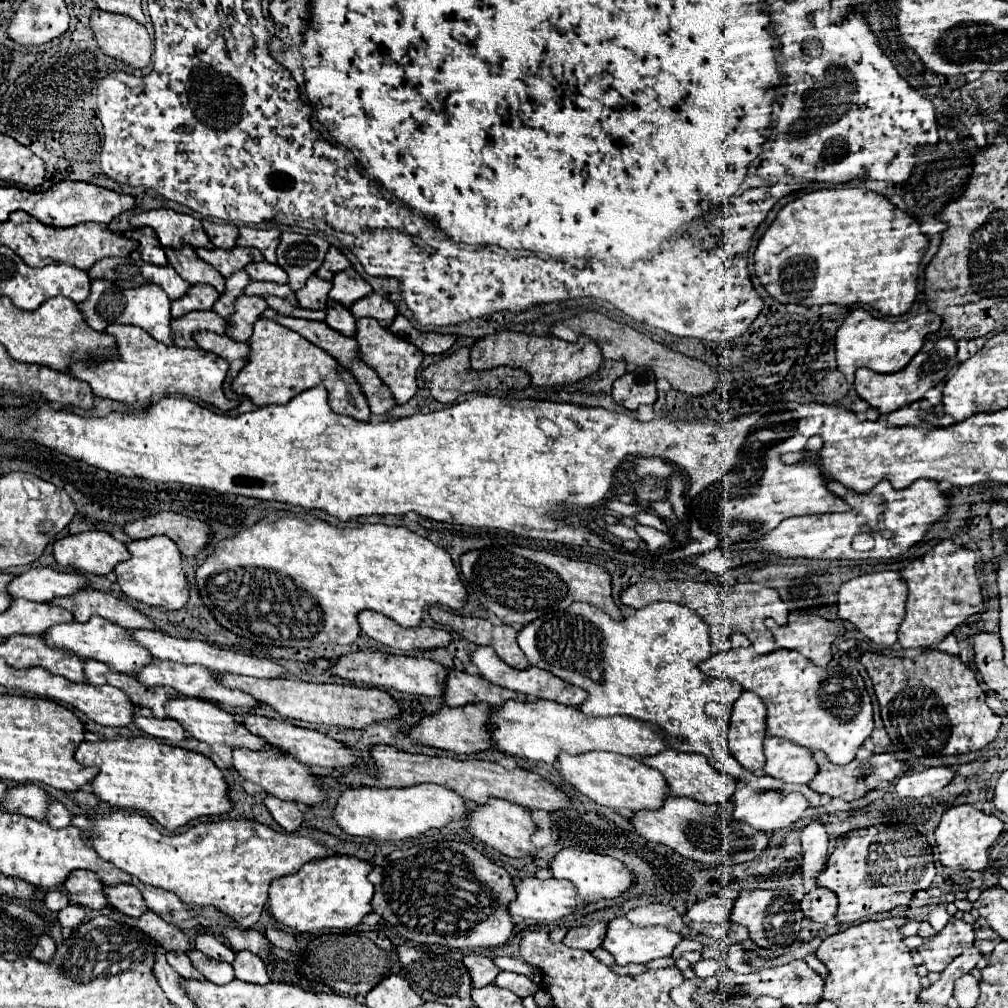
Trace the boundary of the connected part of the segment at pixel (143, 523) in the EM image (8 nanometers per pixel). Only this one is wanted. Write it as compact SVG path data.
M158 512L156 516L128 524L126 534L132 538L150 538L164 534L176 542L184 556L196 556L212 538L212 528L206 522L186 518L182 514Z

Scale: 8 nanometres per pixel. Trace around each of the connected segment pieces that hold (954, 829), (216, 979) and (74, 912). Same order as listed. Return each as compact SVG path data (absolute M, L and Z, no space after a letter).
M970 804L948 808L940 820L940 826L934 832L942 866L952 870L986 870L988 850L994 846L1002 830L1004 830L1004 822L1000 818L988 816Z
M190 950L188 958L192 962L192 966L210 982L214 984L228 984L230 980L234 980L234 972L232 972L232 964L228 962L216 962L216 960L208 960L208 956L204 956L198 950Z
M70 904L68 908L58 912L58 922L64 928L76 928L82 924L82 920L84 920L84 908L78 904Z

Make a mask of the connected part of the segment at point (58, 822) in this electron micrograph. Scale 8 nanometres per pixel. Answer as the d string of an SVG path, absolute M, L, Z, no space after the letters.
M50 800L48 802L48 812L46 812L46 822L50 824L50 828L60 830L64 826L68 826L72 820L72 814L64 808L64 804L60 804L58 800Z

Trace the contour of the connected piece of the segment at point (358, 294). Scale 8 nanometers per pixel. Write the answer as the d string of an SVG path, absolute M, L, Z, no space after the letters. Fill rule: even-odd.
M346 268L342 272L336 272L336 276L332 280L330 298L336 300L338 304L350 308L356 300L368 296L370 292L372 292L370 284L364 282L354 268Z

